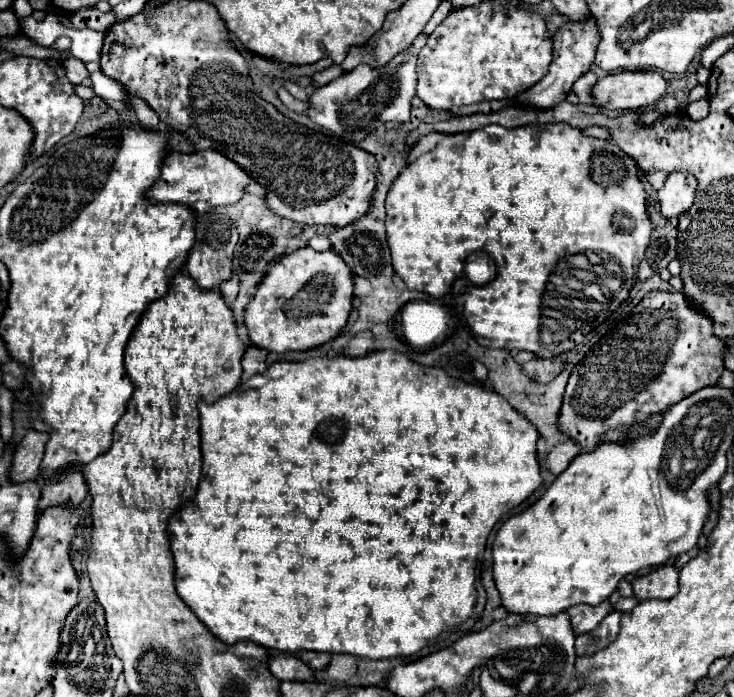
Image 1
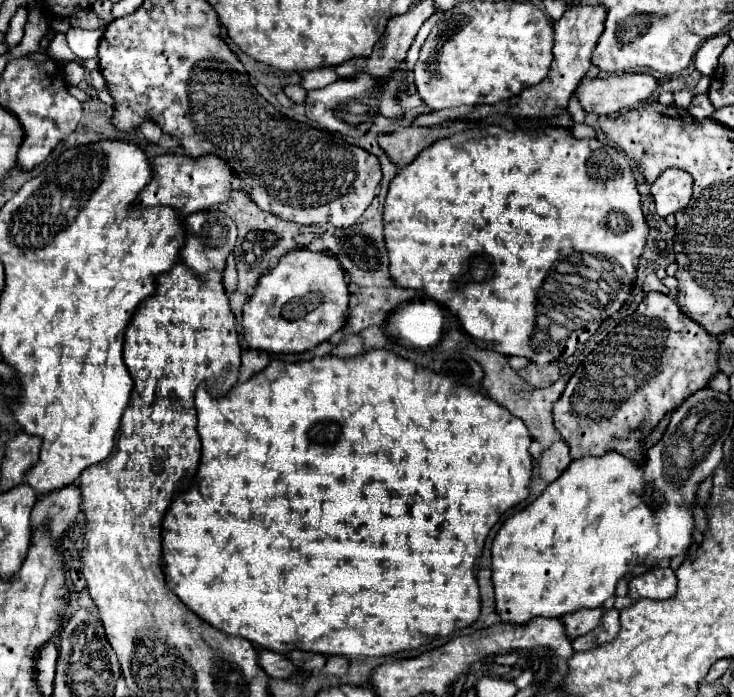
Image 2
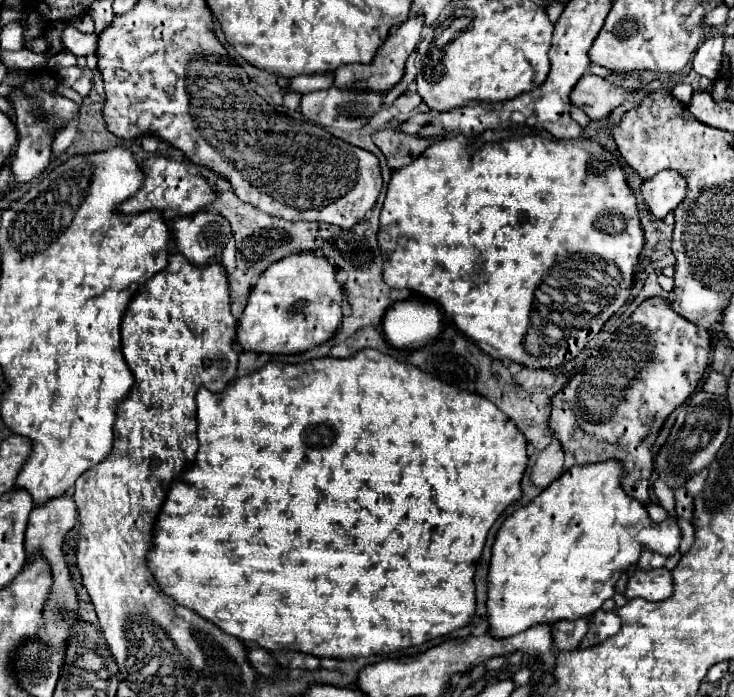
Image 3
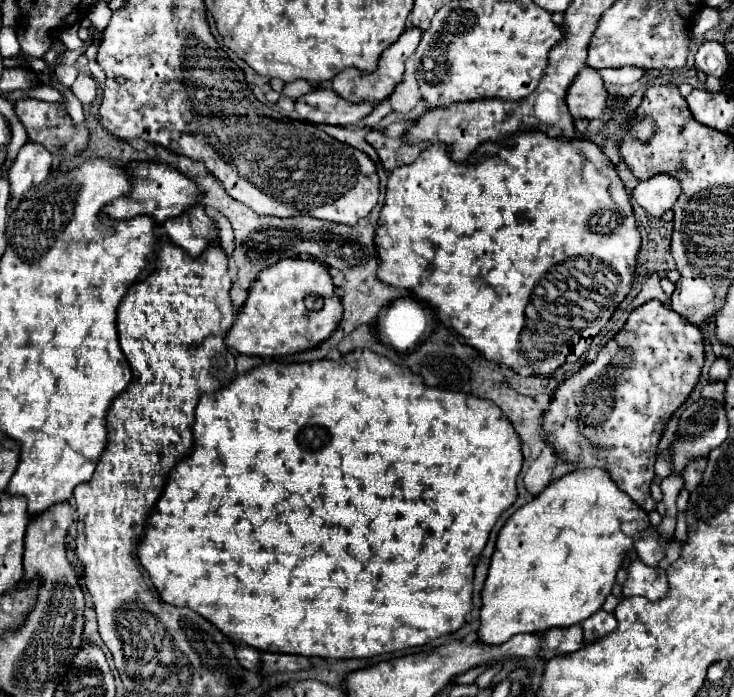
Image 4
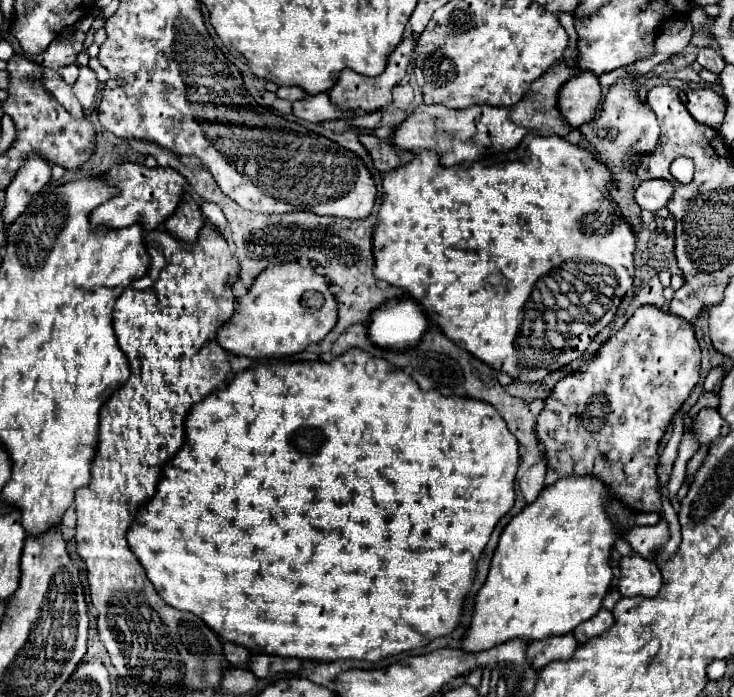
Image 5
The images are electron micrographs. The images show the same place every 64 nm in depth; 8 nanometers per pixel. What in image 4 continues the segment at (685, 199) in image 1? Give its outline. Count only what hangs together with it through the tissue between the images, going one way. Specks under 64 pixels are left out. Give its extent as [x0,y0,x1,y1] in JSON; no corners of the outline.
[632,176,680,216]

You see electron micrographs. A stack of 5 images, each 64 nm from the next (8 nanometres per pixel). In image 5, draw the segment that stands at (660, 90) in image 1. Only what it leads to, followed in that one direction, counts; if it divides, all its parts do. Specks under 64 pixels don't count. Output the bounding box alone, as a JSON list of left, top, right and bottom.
[558,72,602,128]

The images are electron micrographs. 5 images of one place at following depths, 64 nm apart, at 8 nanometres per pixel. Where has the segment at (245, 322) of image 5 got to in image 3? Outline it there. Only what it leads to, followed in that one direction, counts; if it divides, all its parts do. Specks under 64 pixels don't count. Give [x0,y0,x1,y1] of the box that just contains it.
[236,254,342,354]

